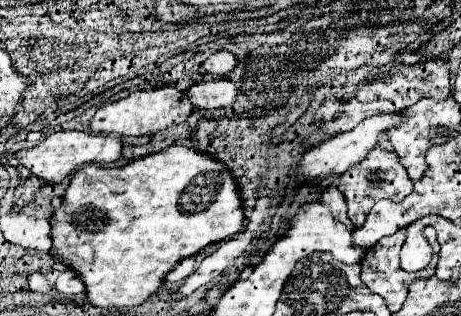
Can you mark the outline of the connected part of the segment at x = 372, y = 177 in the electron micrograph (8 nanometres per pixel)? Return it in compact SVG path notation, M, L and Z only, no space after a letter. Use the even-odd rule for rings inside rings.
M375 146L367 158L359 164L355 164L353 168L349 168L345 174L341 174L339 178L339 192L345 196L345 202L349 206L349 218L351 222L359 228L363 226L369 210L373 208L373 204L377 200L389 198L393 202L403 200L411 190L413 190L413 182L407 176L405 166L397 160L397 156L393 156L389 150L383 150L381 146Z

